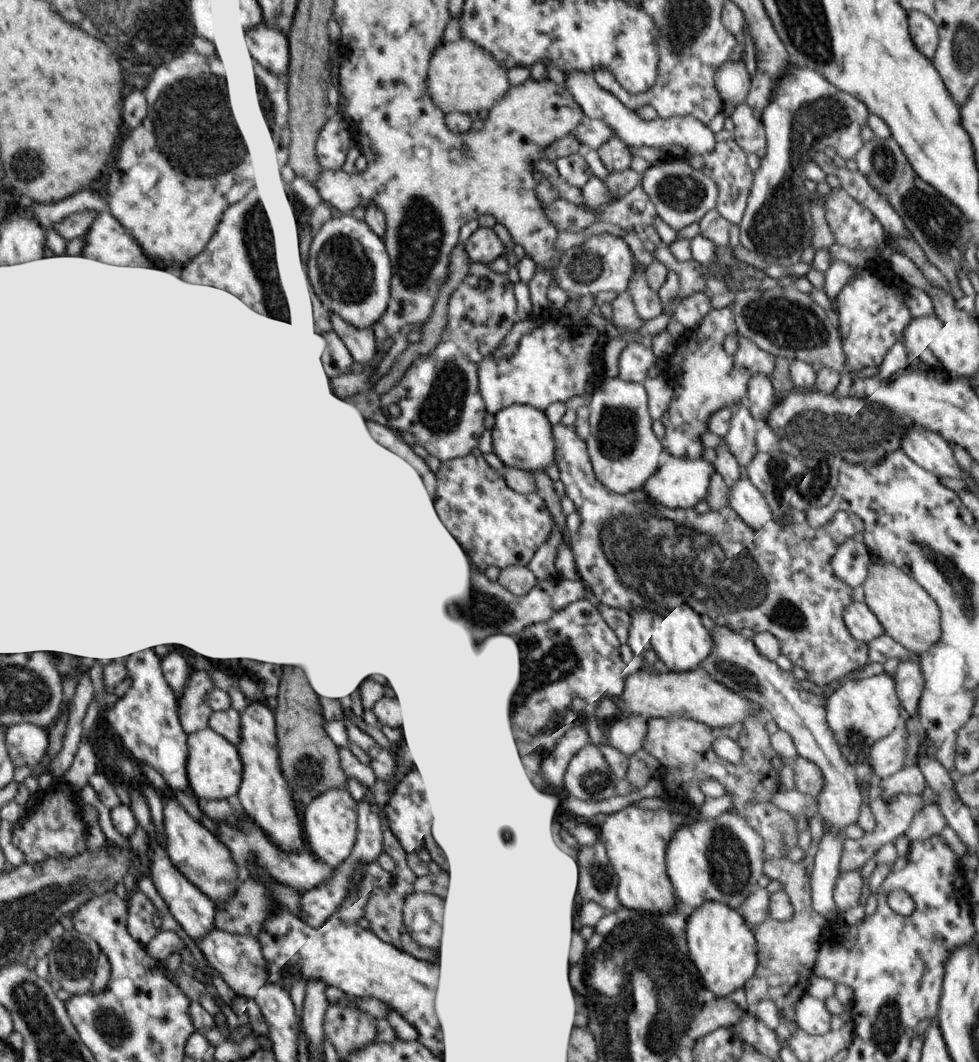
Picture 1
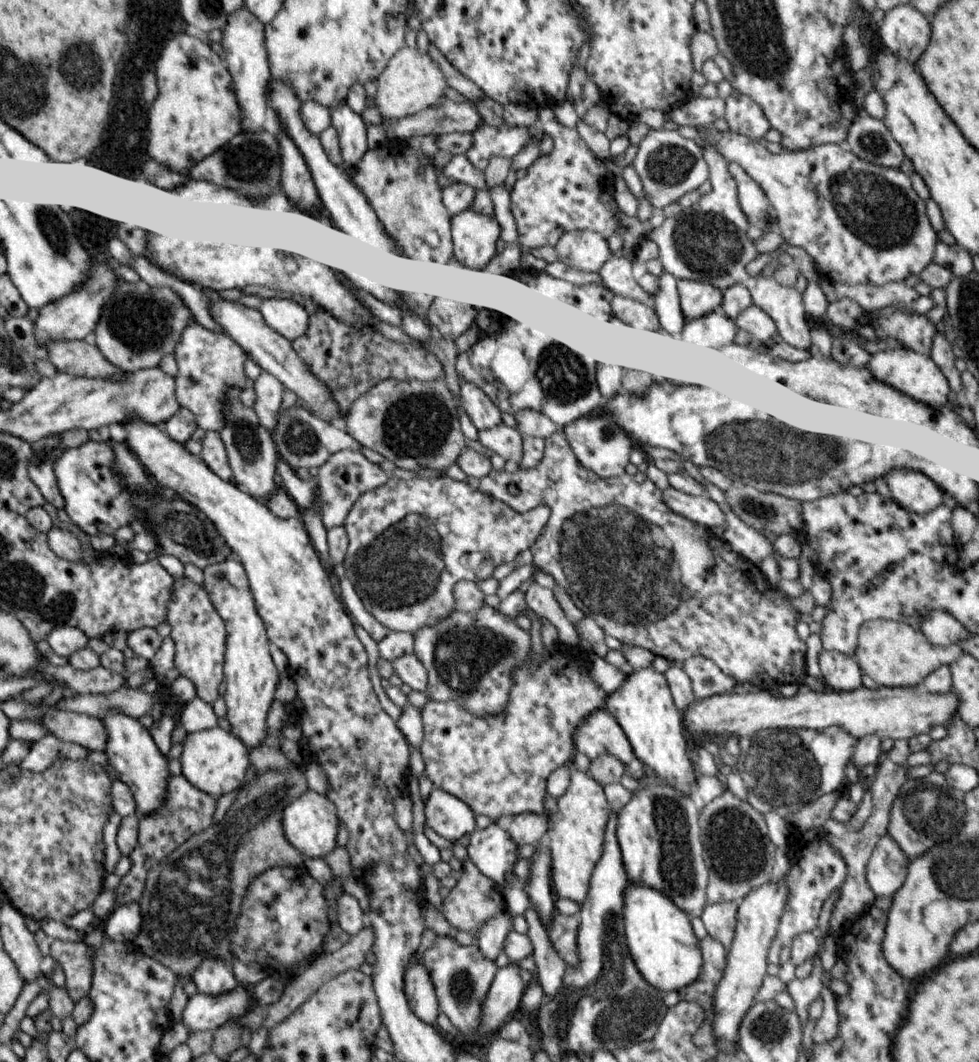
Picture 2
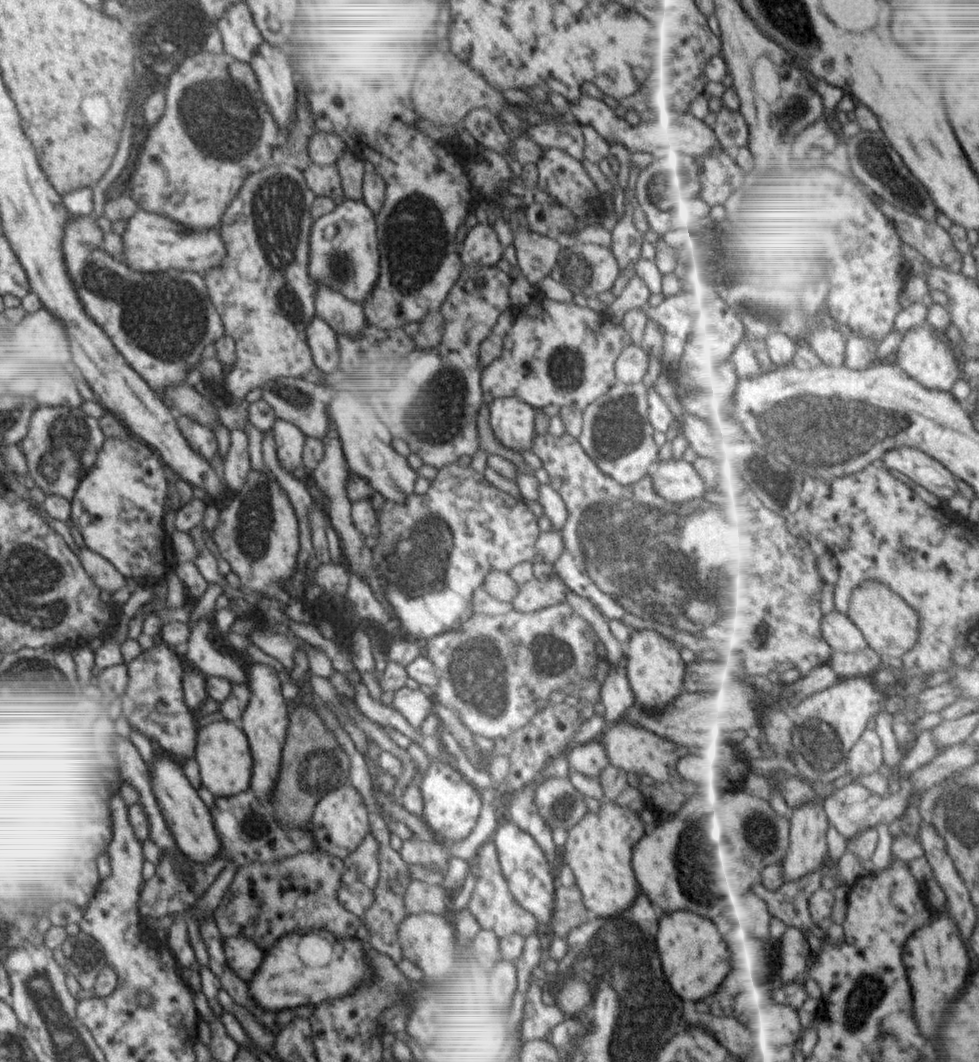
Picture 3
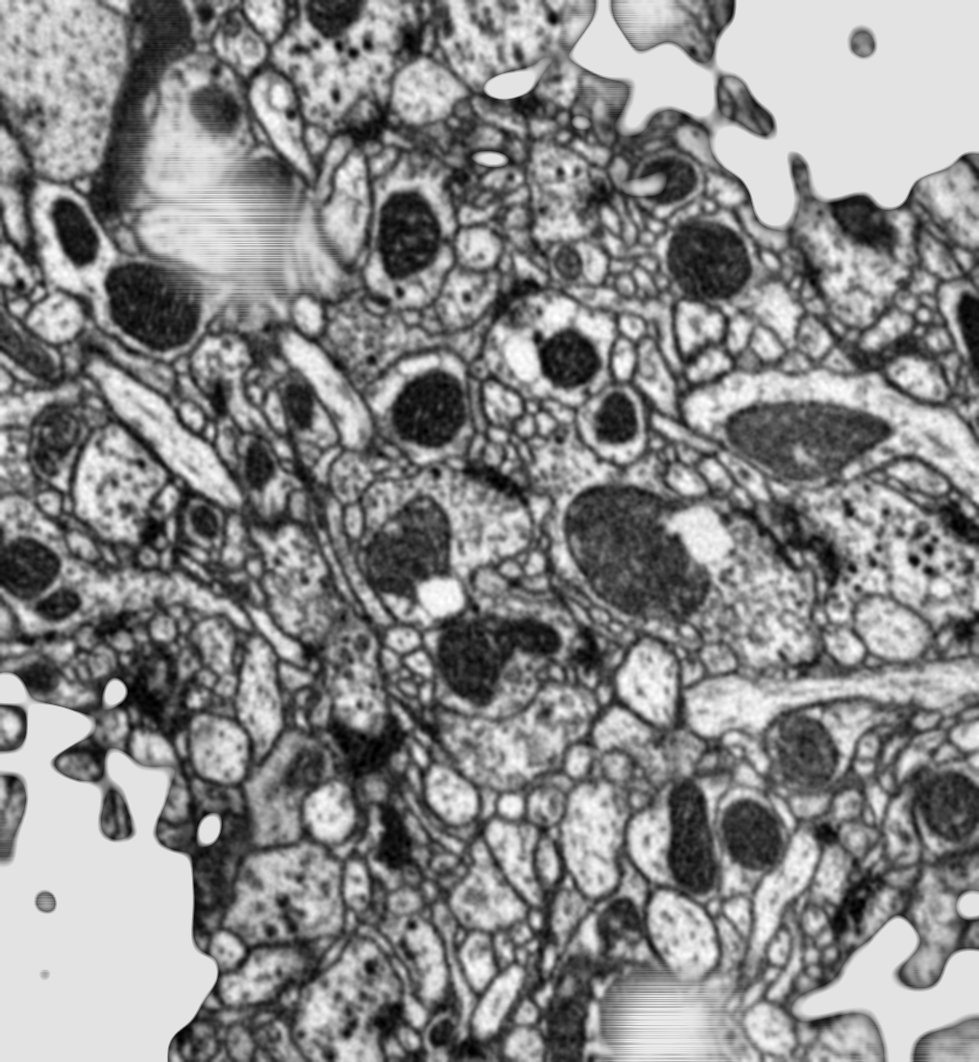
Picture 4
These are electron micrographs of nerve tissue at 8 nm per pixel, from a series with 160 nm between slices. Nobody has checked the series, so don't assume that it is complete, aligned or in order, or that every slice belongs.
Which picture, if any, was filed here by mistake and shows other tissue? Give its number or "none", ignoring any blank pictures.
none

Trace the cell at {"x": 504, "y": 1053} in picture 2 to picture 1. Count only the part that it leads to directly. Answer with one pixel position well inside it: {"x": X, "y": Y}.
{"x": 577, "y": 1047}

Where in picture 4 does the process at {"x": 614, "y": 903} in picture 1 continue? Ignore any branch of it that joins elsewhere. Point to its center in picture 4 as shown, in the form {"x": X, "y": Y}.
{"x": 569, "y": 908}

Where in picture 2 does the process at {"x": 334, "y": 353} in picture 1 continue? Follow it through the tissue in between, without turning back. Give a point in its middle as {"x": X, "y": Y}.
{"x": 285, "y": 316}

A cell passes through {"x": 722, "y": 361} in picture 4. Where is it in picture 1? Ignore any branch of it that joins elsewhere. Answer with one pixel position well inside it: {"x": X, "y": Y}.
{"x": 742, "y": 440}

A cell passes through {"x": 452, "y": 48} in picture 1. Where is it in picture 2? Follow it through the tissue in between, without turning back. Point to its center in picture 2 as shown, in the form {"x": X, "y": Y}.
{"x": 412, "y": 82}

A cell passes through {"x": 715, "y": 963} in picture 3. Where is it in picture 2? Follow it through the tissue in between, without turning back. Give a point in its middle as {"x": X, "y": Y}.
{"x": 659, "y": 935}

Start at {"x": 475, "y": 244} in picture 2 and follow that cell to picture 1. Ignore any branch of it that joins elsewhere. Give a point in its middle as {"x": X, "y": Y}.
{"x": 483, "y": 247}

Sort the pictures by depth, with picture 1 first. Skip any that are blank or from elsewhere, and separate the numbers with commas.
1, 3, 4, 2

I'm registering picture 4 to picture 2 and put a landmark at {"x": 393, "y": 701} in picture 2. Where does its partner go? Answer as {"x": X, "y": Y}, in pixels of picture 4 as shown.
{"x": 397, "y": 686}

